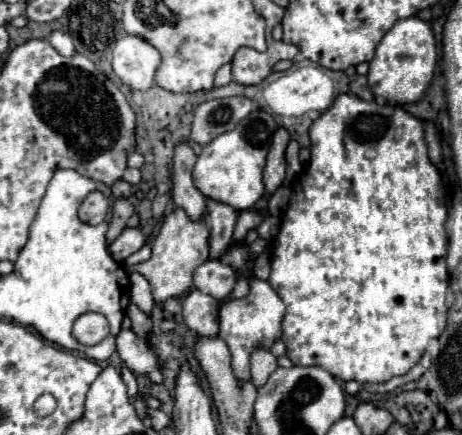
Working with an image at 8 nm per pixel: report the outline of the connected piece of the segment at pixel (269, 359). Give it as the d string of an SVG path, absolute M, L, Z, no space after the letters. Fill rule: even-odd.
M256 350L252 354L252 384L256 388L262 388L268 380L268 376L278 368L278 362L276 362L276 356L272 356L268 350Z

